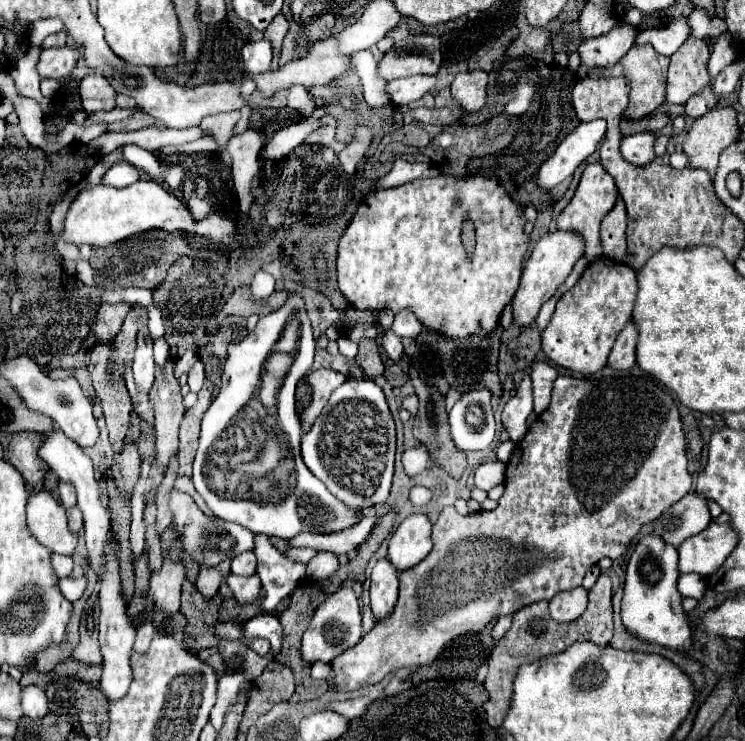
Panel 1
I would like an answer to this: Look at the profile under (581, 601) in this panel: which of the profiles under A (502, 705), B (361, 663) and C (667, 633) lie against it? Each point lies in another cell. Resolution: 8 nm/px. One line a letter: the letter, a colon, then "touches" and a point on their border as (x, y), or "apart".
A: touches (570, 620)
B: touches (564, 590)
C: apart

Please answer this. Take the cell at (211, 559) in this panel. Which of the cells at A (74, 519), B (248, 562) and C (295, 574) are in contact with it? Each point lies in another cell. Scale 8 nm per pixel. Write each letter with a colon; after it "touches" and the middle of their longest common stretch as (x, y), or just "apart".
A: apart
B: touches (244, 552)
C: touches (253, 541)

